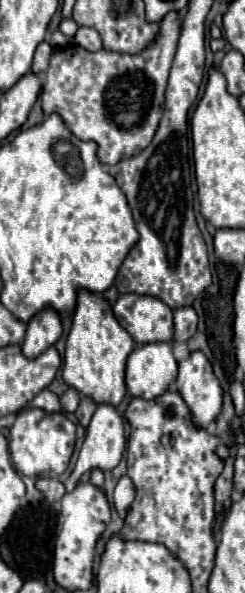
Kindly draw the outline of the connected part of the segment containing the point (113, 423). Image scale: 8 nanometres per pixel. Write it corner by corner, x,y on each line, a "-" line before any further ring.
97,405
97,411
87,427
87,437
81,447
77,465
71,477
65,481
67,493
75,489
79,477
91,469
113,469
121,461
125,451
123,417
111,405

